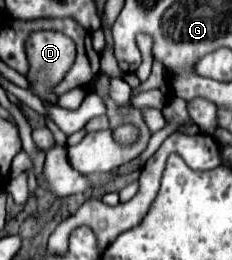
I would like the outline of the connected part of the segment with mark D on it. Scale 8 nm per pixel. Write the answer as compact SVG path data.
M35 32L25 44L29 58L27 80L33 84L33 92L39 98L47 98L57 104L57 96L51 88L67 74L75 60L75 44L61 32Z

